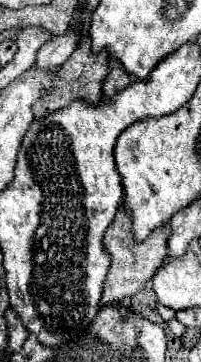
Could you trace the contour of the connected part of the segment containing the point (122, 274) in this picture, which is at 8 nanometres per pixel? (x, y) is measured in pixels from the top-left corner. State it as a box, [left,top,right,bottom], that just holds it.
[100,208,168,306]

